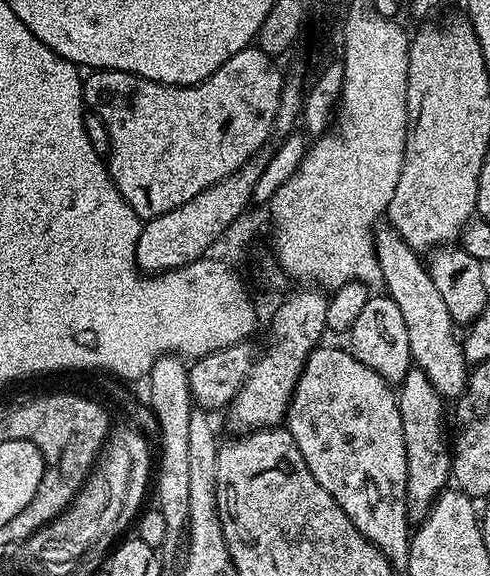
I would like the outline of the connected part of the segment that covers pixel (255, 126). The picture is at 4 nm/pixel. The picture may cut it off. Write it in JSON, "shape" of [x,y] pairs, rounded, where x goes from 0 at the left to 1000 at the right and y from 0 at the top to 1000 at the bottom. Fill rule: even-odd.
{"shape":[[[514,76],[492,90],[484,90],[484,97],[459,104],[459,111],[451,111],[451,118],[443,118],[443,125],[435,125],[431,135],[420,135],[400,149],[339,149],[333,142],[314,142],[302,135],[245,122],[186,122],[180,127],[182,132],[176,130],[169,135],[169,175],[176,189],[188,198],[206,201],[206,208],[222,229],[227,259],[214,274],[218,297],[227,300],[227,311],[239,333],[247,333],[247,340],[259,349],[263,361],[271,361],[271,368],[286,382],[318,378],[337,368],[353,368],[353,361],[369,361],[369,354],[378,354],[378,347],[394,347],[394,340],[402,340],[402,333],[418,333],[418,326],[459,313],[476,299],[484,299],[484,292],[492,285],[508,280],[514,267],[547,252],[545,238],[555,238],[561,224],[561,203],[565,188],[573,181],[573,160],[582,141],[582,128],[561,116],[561,108],[563,102],[555,95],[531,87],[527,78]]]}

